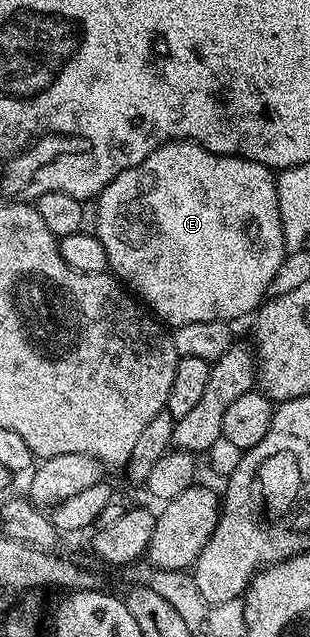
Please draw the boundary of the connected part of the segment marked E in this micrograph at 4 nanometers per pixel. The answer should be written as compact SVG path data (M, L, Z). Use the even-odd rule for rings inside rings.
M170 141L152 151L152 155L144 159L144 163L128 167L128 171L116 175L116 179L112 179L112 183L108 183L108 187L104 187L104 191L98 194L96 204L98 214L95 217L93 214L92 229L104 245L104 255L108 255L109 272L117 277L149 312L170 327L209 320L234 323L237 317L249 318L263 304L264 298L269 294L272 279L276 279L276 271L280 271L280 263L287 255L284 231L280 223L278 182L271 169L243 157L225 157L213 153L195 141Z

